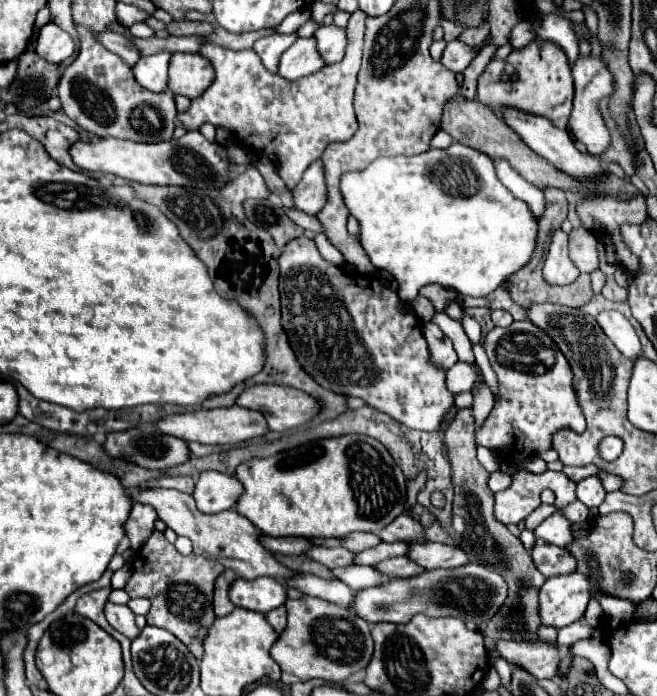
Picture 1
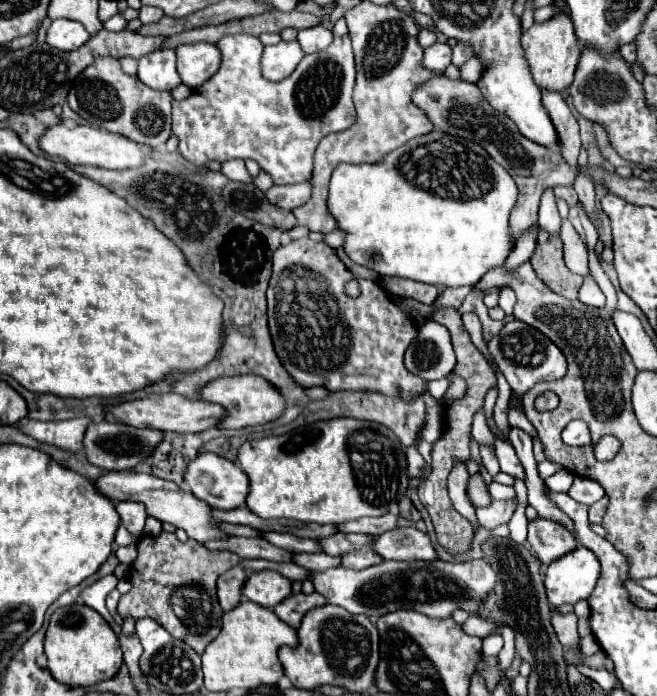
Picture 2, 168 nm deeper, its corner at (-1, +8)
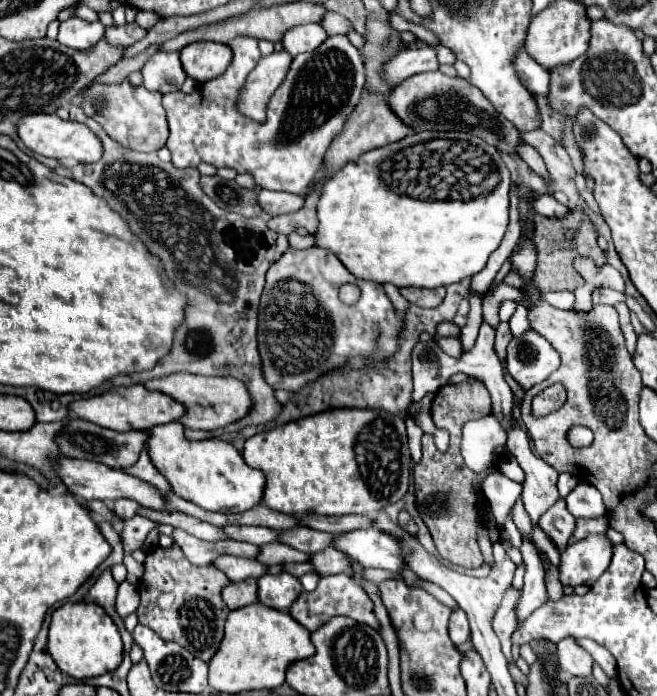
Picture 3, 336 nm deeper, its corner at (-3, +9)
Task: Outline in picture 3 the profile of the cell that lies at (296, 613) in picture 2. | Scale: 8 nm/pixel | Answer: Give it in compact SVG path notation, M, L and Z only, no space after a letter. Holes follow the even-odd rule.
M336 574L336 576L320 578L318 588L314 592L302 592L296 598L296 602L290 606L290 616L310 632L316 630L320 624L324 624L326 620L330 620L332 616L350 616L362 624L370 624L372 628L378 628L378 620L370 610L370 602L372 600L368 598L368 594L358 584L354 584L348 574Z

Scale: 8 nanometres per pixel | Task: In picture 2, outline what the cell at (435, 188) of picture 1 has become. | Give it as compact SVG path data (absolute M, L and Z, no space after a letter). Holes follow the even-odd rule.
M430 131L428 135L416 137L416 139L408 141L406 145L390 151L378 163L362 163L362 165L340 163L334 169L332 179L330 179L330 193L328 193L326 205L328 205L328 215L336 219L338 229L344 233L344 251L356 265L368 267L382 277L402 277L402 279L412 279L412 281L420 281L420 283L430 283L436 287L462 287L462 285L474 287L488 269L502 265L506 261L506 257L510 255L514 241L510 237L508 217L516 203L516 197L518 197L518 189L516 189L516 183L512 181L510 173L502 165L492 161L492 157L480 145L476 145L474 141L462 139L462 137L448 135L444 131Z

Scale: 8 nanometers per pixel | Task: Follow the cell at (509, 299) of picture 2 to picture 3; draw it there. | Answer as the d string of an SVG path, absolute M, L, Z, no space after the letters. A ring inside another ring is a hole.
M516 302L516 312L510 318L510 330L514 336L520 336L522 332L530 330L530 324L526 320L526 308L522 302Z

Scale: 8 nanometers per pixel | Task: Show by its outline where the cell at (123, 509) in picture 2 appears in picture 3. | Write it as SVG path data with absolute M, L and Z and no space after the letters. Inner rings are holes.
M122 498L122 500L116 500L114 502L114 512L122 518L122 520L128 520L128 518L134 518L136 516L136 512L138 512L138 504L134 504L134 500L126 500L126 498Z

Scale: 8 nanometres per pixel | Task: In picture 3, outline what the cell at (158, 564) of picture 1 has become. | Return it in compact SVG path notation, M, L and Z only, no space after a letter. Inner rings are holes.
M172 544L170 548L158 546L146 552L144 576L138 584L140 592L140 606L136 610L138 622L152 628L156 634L162 636L162 640L174 640L190 648L194 656L208 662L218 650L218 644L224 636L224 622L230 610L222 602L220 590L228 582L230 582L228 576L212 564L208 566L190 564L184 552L178 548L178 544Z

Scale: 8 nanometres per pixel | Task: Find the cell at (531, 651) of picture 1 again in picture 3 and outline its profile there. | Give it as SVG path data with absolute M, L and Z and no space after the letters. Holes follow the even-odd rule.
M454 610L454 612L452 612L448 630L450 630L450 638L454 640L454 644L456 644L456 646L460 646L460 644L464 644L464 642L468 642L468 640L470 640L470 626L468 626L468 618L466 618L466 614L464 614L462 610Z

